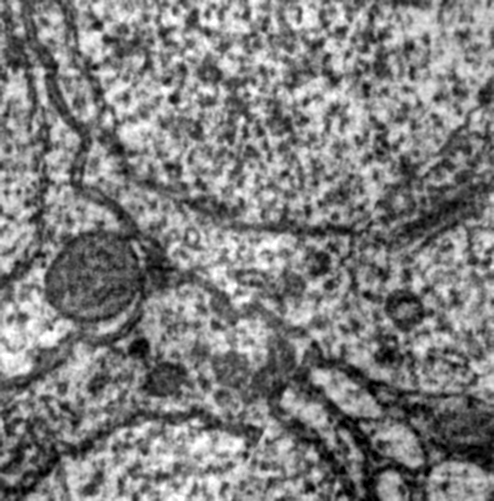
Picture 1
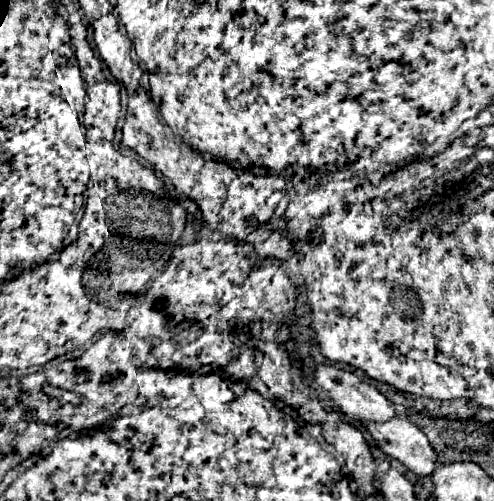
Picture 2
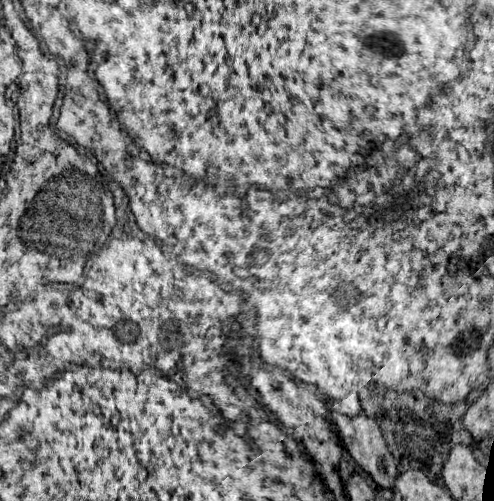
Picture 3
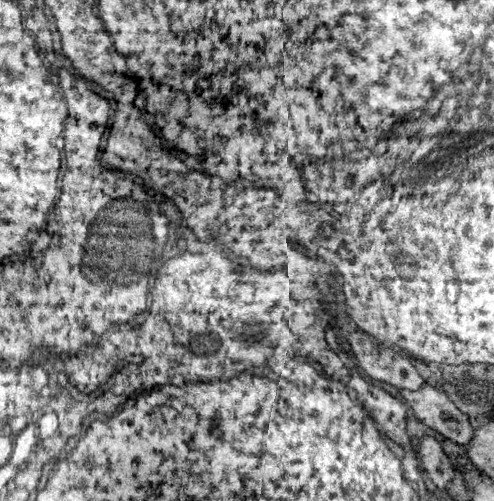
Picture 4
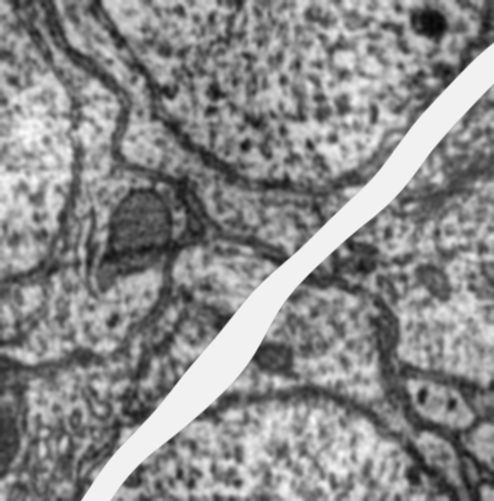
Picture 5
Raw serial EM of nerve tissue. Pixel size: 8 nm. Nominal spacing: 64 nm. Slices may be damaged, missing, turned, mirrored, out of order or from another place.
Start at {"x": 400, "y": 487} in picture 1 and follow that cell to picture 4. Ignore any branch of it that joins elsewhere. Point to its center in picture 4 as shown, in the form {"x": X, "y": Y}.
{"x": 433, "y": 459}

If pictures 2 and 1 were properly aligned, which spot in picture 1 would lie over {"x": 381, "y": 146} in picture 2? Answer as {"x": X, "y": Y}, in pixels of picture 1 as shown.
{"x": 359, "y": 192}

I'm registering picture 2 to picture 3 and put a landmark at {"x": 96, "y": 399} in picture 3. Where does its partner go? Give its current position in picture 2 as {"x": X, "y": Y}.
{"x": 152, "y": 441}

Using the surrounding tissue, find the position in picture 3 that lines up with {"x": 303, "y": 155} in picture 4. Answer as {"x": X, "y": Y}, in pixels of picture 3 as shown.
{"x": 248, "y": 184}

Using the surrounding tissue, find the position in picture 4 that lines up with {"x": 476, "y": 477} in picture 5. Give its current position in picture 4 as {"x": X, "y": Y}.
{"x": 425, "y": 437}

